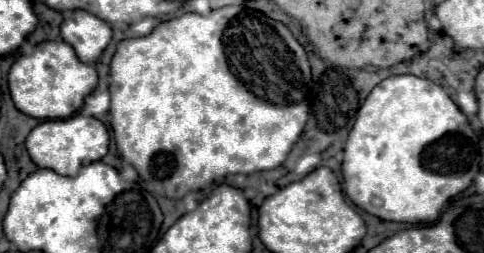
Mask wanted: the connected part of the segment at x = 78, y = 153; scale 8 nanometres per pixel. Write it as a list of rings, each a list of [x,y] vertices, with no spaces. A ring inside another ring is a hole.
[[[73,115],[69,119],[55,119],[55,121],[43,121],[41,125],[37,125],[27,141],[25,147],[33,159],[33,163],[37,167],[45,167],[51,169],[59,175],[67,175],[73,177],[77,175],[81,165],[99,161],[107,155],[107,147],[109,147],[109,131],[107,127],[95,119],[95,117],[85,117],[85,115]]]

